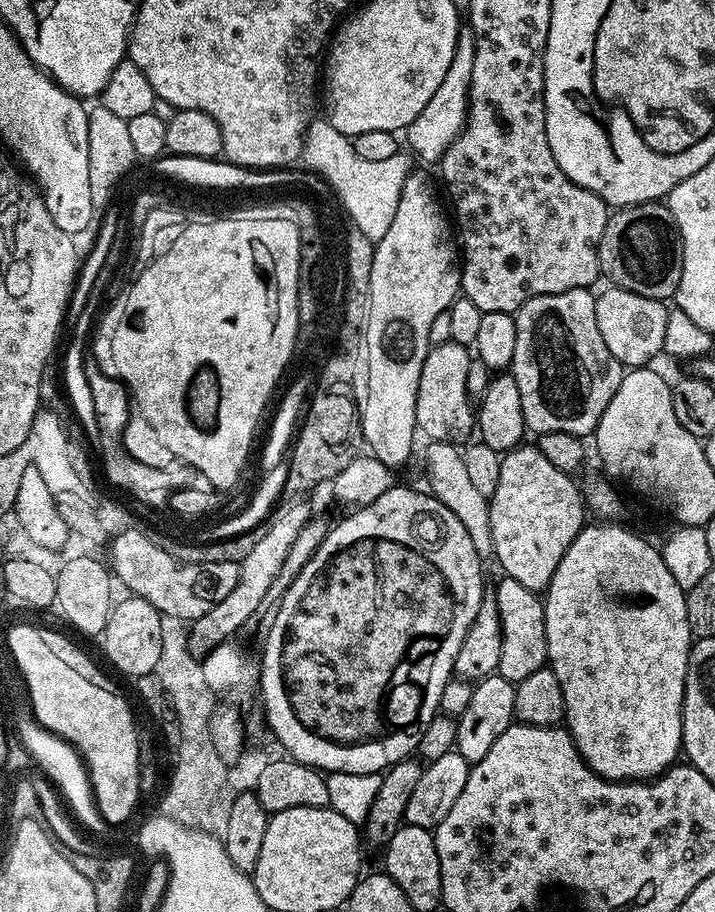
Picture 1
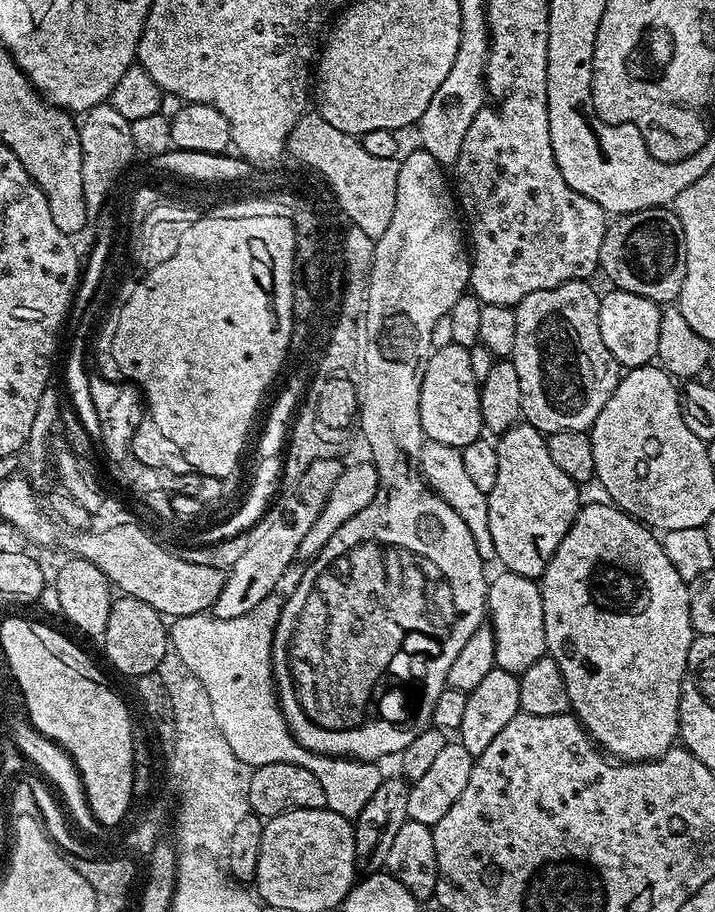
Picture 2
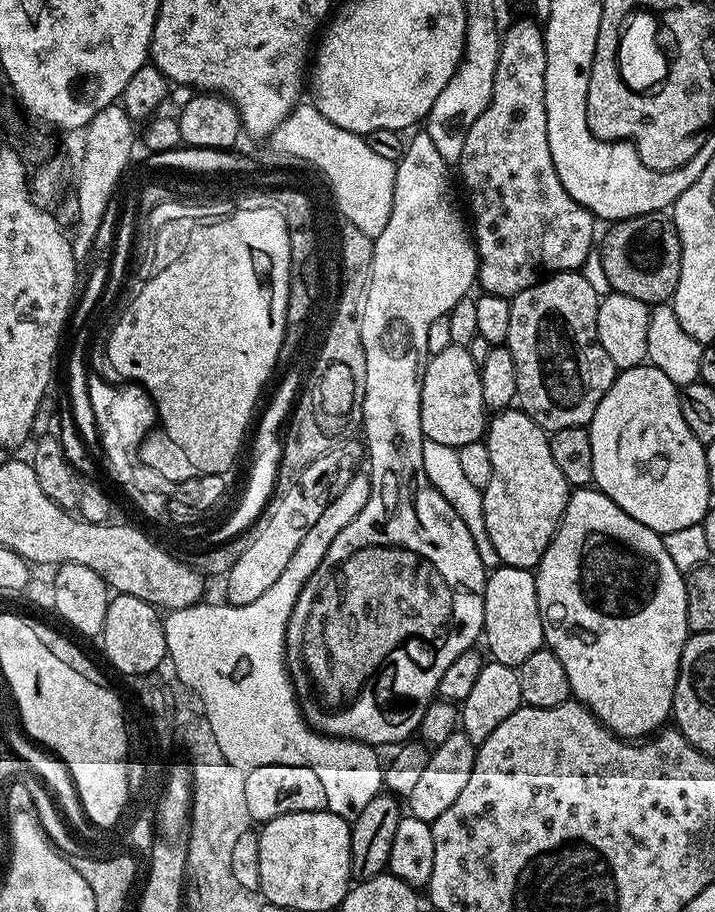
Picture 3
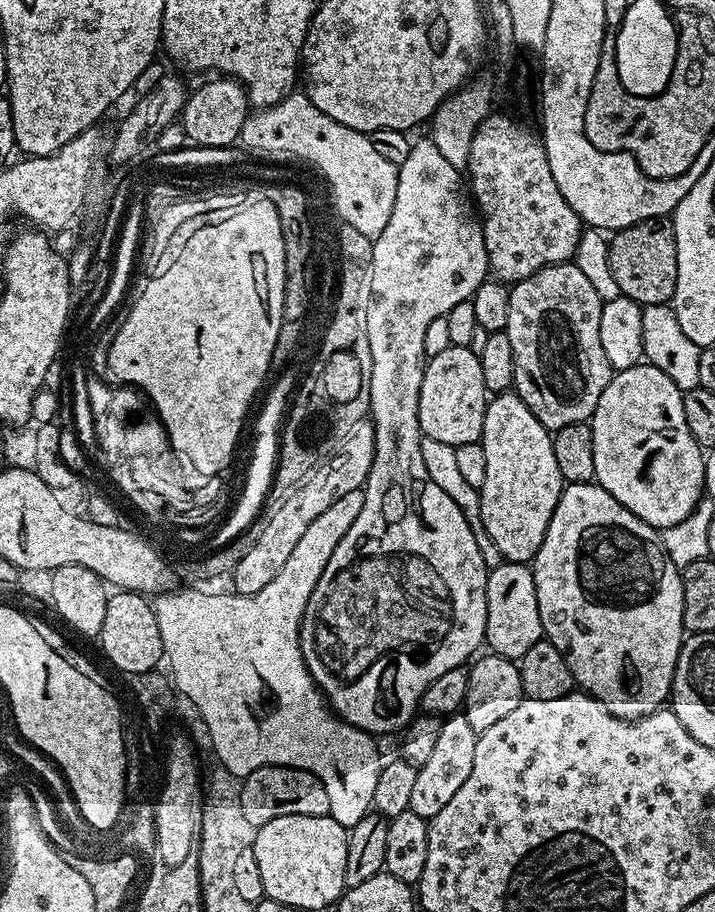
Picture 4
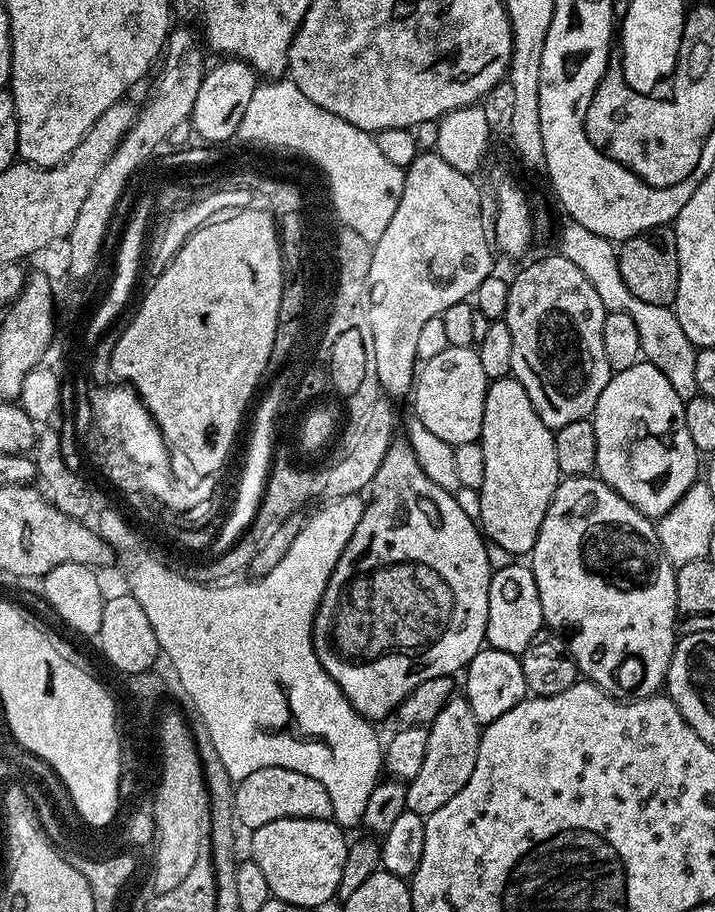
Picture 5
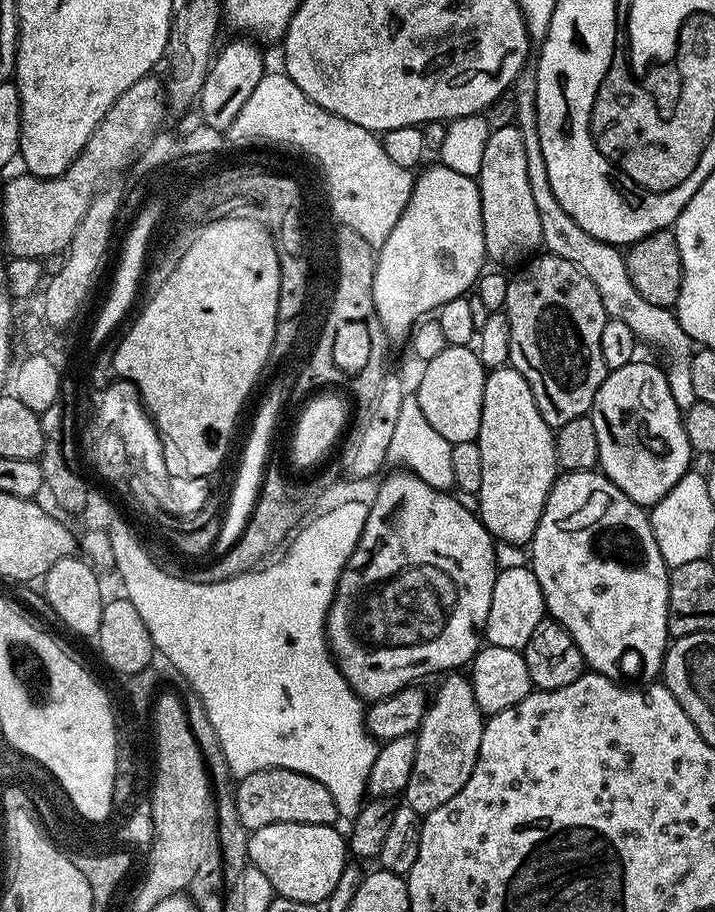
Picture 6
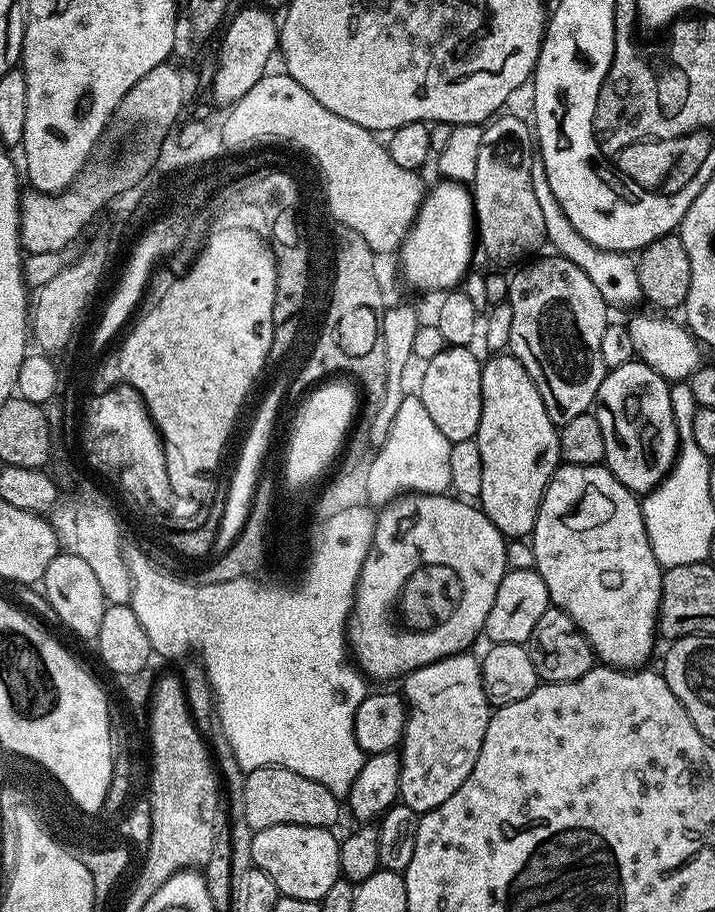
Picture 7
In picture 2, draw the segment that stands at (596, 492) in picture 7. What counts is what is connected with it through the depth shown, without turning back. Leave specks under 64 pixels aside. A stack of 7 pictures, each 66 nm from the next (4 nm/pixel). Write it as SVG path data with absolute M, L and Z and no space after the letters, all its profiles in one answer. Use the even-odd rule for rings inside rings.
M611 503L588 504L581 507L576 520L570 526L566 538L554 550L554 558L546 566L539 581L542 594L542 614L546 626L547 655L558 662L558 670L562 670L562 678L566 678L566 694L570 694L570 709L577 720L588 731L588 736L609 757L620 762L643 762L659 760L663 752L677 743L680 734L680 687L684 681L686 662L690 654L690 646L694 633L690 626L690 598L688 586L683 578L670 566L670 558L666 558L666 550L658 539L657 533L647 524L641 524L632 516L627 516Z

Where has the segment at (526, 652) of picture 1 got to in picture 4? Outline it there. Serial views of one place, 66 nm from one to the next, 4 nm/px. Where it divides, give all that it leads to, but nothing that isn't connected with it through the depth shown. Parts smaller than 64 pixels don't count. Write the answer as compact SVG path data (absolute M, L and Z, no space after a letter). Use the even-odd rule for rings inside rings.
M505 562L491 569L486 582L487 647L497 656L520 661L522 654L544 636L542 618L538 614L538 594L534 586L531 567L524 562Z

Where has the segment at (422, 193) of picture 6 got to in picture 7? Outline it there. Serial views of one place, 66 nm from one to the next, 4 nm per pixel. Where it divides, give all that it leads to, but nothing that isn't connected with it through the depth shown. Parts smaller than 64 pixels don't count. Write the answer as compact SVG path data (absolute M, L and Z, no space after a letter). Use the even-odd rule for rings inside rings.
M441 179L427 189L422 206L416 215L416 221L412 223L412 229L408 231L408 237L398 249L400 256L400 272L404 280L412 288L444 288L452 290L468 276L472 267L472 255L478 252L478 233L476 230L476 207L472 201L471 191L465 185L458 184L454 180Z

